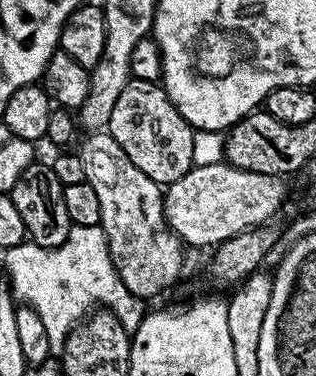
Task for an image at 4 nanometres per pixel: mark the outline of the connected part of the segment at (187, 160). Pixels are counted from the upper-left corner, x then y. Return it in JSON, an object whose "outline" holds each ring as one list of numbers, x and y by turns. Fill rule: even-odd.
{"outline":[[130,79,112,108,107,131,131,163,160,187,175,183,175,179,183,179,194,166,192,139,195,130,185,122,183,115,179,115,165,93,164,84]]}

